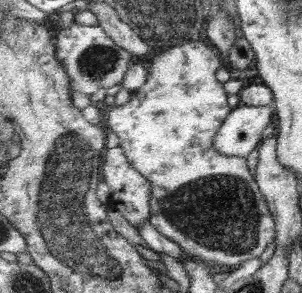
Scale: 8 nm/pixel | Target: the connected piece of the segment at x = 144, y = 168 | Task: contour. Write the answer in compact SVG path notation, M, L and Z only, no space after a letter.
M186 41L167 49L164 53L152 59L152 65L147 69L148 83L136 89L131 93L129 102L124 105L113 105L113 108L108 112L107 127L115 131L120 136L120 143L126 152L127 158L131 164L140 173L143 173L153 183L152 201L151 201L151 216L150 223L163 233L166 237L180 244L187 255L194 257L196 260L204 260L206 263L214 266L215 269L226 269L227 271L236 269L239 265L252 260L255 257L260 257L264 253L264 249L274 243L274 237L277 237L276 221L272 217L271 206L268 203L267 197L261 192L255 174L247 164L247 157L228 156L219 152L215 148L215 135L222 127L224 120L231 115L233 107L228 106L228 93L224 89L224 85L216 79L216 71L220 67L226 65L221 51L206 45L204 41Z

